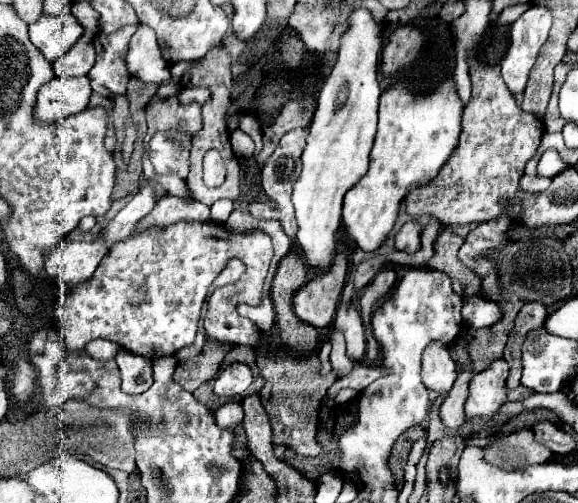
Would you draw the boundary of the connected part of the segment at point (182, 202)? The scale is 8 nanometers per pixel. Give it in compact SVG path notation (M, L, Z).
M166 196L160 198L154 206L154 210L146 216L146 220L140 222L138 232L146 230L148 226L168 226L178 220L200 220L200 222L210 222L210 208L202 202L194 202L188 198L178 198L178 196Z

